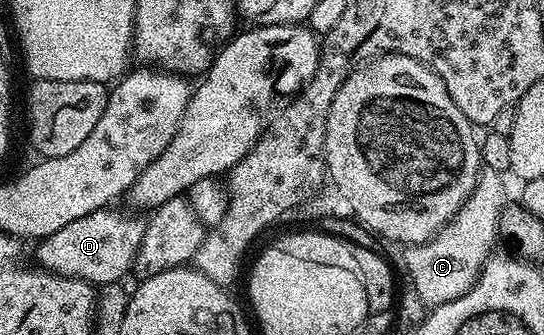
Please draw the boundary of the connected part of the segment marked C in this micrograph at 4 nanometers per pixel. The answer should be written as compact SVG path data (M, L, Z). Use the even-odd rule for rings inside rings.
M483 170L446 226L427 243L415 243L405 248L410 283L426 309L456 301L473 289L475 281L482 274L482 267L492 251L490 242L499 232L498 216L507 202L502 192L502 182L503 176Z

